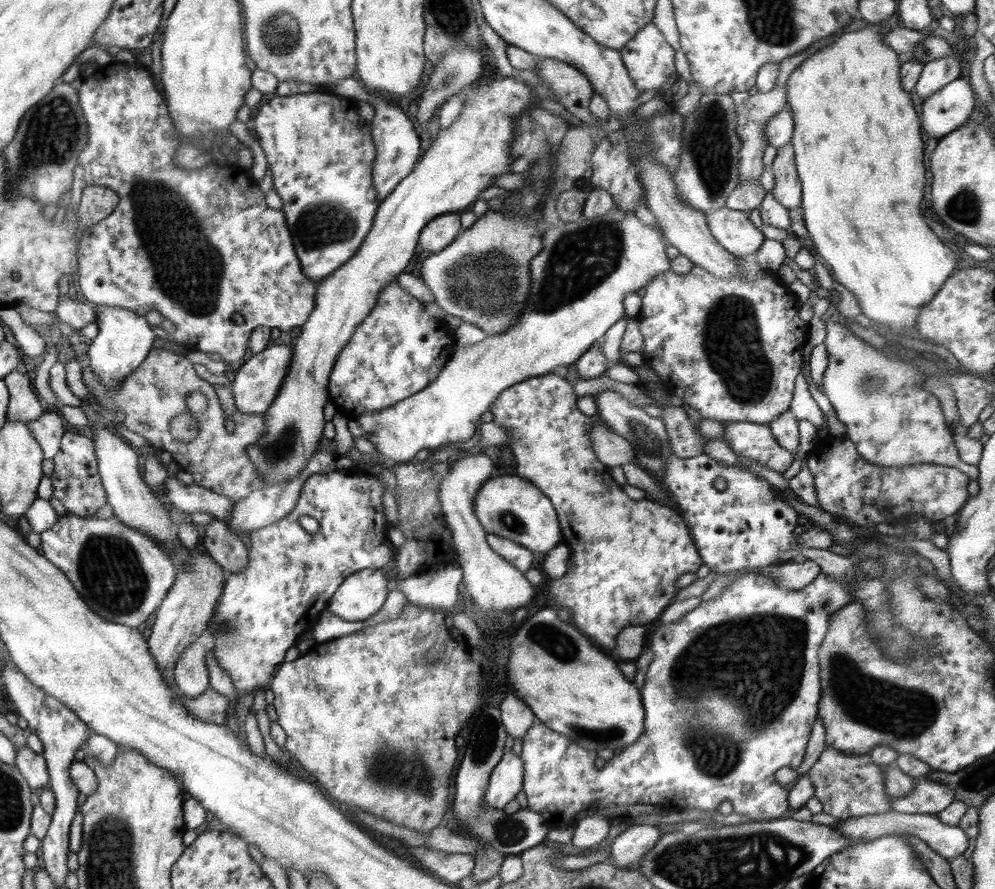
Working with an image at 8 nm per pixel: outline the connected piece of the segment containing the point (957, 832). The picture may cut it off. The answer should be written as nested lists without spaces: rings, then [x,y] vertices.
[[[890,811],[887,813],[864,815],[859,817],[842,819],[834,825],[843,836],[851,838],[851,840],[876,840],[883,837],[891,837],[893,834],[913,834],[923,840],[932,850],[935,850],[943,858],[956,858],[963,854],[968,848],[968,836],[958,826],[950,826],[944,824],[931,814],[904,814],[901,812]]]

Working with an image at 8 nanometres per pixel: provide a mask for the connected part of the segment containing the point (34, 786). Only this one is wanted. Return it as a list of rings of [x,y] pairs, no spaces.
[[[27,745],[17,748],[15,766],[27,780],[29,788],[36,792],[49,788],[46,760],[33,752]]]

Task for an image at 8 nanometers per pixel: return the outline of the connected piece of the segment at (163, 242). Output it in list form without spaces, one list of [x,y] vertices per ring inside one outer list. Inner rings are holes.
[[[103,59],[100,60],[97,70],[92,75],[82,77],[82,79],[82,85],[77,91],[80,96],[80,106],[88,120],[88,142],[84,147],[84,152],[80,152],[80,160],[74,171],[70,190],[72,193],[70,212],[81,201],[81,193],[86,185],[104,185],[119,196],[119,203],[110,216],[100,220],[99,223],[88,225],[79,240],[78,284],[80,292],[91,302],[91,305],[118,306],[118,308],[130,310],[144,317],[151,310],[156,310],[164,317],[164,320],[169,320],[176,327],[172,333],[162,329],[160,325],[152,327],[156,337],[186,345],[190,351],[220,354],[226,362],[236,362],[244,356],[251,332],[257,326],[266,325],[270,328],[278,328],[282,332],[294,333],[304,325],[314,311],[316,284],[308,280],[300,268],[284,213],[266,204],[265,194],[255,185],[256,181],[252,179],[250,171],[231,163],[222,168],[220,165],[216,166],[215,161],[208,168],[202,167],[194,170],[179,168],[175,164],[175,152],[182,142],[174,128],[166,101],[154,85],[151,71],[140,62],[130,65],[124,60]],[[234,314],[240,314],[244,318],[244,324],[241,326],[234,324],[231,320]]]

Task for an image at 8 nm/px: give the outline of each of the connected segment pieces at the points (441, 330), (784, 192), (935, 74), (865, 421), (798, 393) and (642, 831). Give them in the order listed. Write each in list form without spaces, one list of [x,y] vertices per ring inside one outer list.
[[[393,281],[338,354],[328,378],[330,401],[349,420],[380,412],[428,387],[454,351],[448,325],[430,316],[424,302]]]
[[[791,143],[778,148],[772,166],[775,176],[775,185],[772,189],[773,197],[788,210],[800,207],[802,187]]]
[[[956,57],[929,60],[923,65],[915,90],[920,98],[931,97],[946,84],[960,77],[960,61]]]
[[[839,320],[822,322],[826,326],[824,344],[829,361],[820,390],[824,390],[838,420],[845,424],[845,436],[855,444],[859,455],[876,466],[950,466],[967,474],[969,480],[977,480],[978,465],[972,466],[959,457],[939,399],[922,390],[923,374],[906,361],[886,358]]]
[[[800,372],[796,376],[796,390],[794,390],[793,399],[789,410],[793,412],[797,420],[808,420],[819,430],[825,425],[825,415],[818,407],[816,401],[811,396],[804,374]]]
[[[636,824],[628,827],[609,846],[609,863],[618,869],[638,865],[640,859],[654,848],[661,835],[657,826]]]

